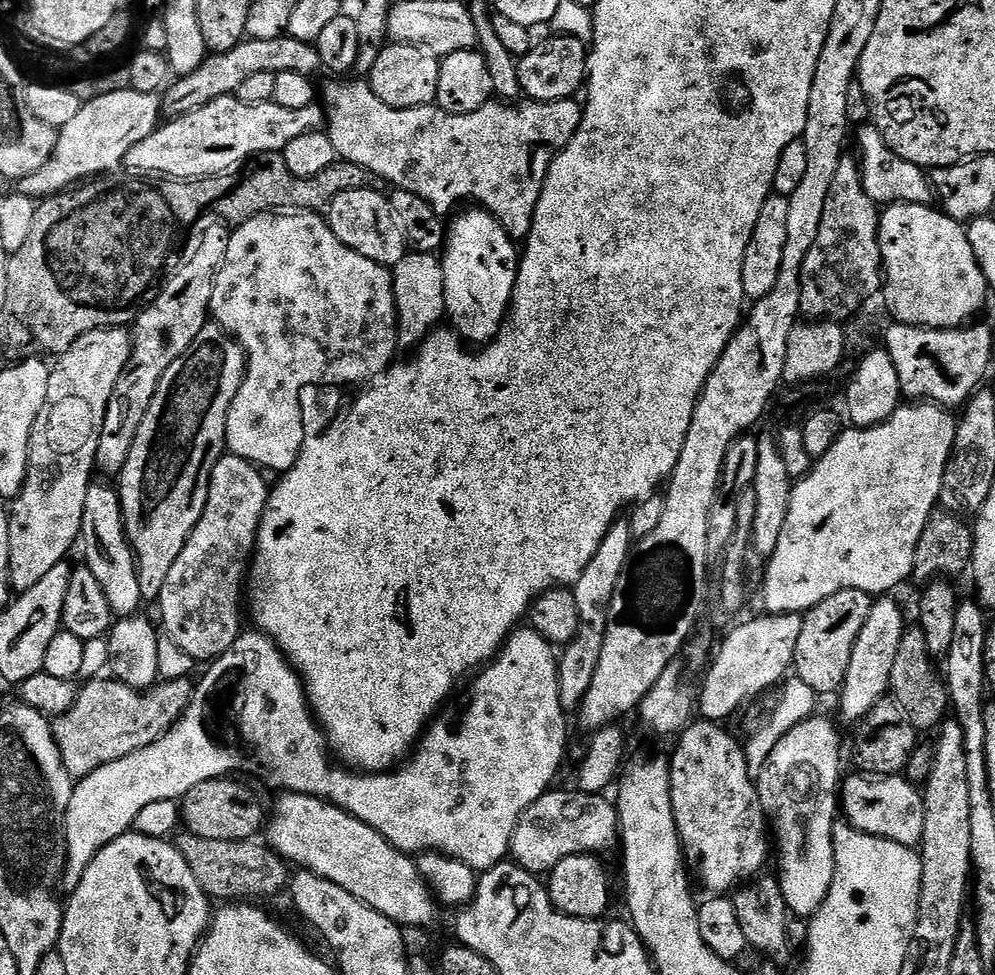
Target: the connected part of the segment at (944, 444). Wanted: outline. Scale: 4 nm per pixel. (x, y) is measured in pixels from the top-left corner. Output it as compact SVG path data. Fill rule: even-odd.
M908 402L897 408L894 415L886 418L884 424L873 428L845 427L840 437L822 454L809 468L808 473L795 481L790 494L790 510L786 510L786 522L782 526L782 534L778 537L778 546L774 546L774 554L766 562L768 568L764 572L764 608L768 614L782 612L805 613L809 608L818 606L830 594L838 594L843 588L850 590L862 590L869 594L888 594L891 588L896 588L904 579L912 576L914 566L914 554L918 550L918 538L922 538L922 530L926 530L926 522L930 514L937 511L940 502L940 491L944 481L944 471L948 465L948 459L954 446L956 426L958 420L949 409L942 408L931 402Z

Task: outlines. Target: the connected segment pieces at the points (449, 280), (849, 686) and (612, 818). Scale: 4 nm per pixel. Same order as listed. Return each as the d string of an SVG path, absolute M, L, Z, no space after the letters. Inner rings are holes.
M483 210L472 211L476 212L461 211L451 221L446 232L442 249L444 310L447 317L450 320L452 318L451 327L455 329L461 340L472 346L483 346L495 340L500 333L500 327L504 325L504 318L508 315L509 308L512 307L512 295L520 269L521 253L518 251L517 241L508 235L508 231L490 213Z
M880 598L873 603L866 626L862 626L858 642L854 642L854 654L850 654L844 687L838 693L840 716L844 720L859 722L879 700L885 699L889 691L890 670L894 666L894 654L898 654L898 642L902 642L906 621L903 610L888 599L892 598Z
M579 790L556 791L545 792L538 802L531 804L522 814L512 835L511 859L524 866L529 863L528 852L536 852L536 864L544 874L551 872L567 856L605 854L612 847L615 849L620 834L620 819L616 817L615 803L607 795Z

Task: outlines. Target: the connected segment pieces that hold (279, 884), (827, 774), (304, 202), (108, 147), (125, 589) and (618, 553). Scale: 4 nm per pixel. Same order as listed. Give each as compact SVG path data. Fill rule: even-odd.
M187 834L180 835L175 837L175 846L182 854L182 858L186 858L190 870L194 870L198 886L202 886L202 890L213 901L224 899L224 902L228 902L233 898L276 896L283 888L285 891L289 887L289 865L278 853L272 851L267 843L259 839L222 842Z
M813 714L806 722L794 726L782 737L770 756L766 758L764 768L755 777L756 789L760 795L760 805L764 807L771 835L774 837L774 856L780 859L778 879L782 898L789 913L796 918L815 917L830 886L834 882L836 855L832 845L832 828L838 823L838 789L842 783L840 772L840 736L836 728L821 714Z
M259 152L258 155L253 156L251 160L243 165L242 171L244 173L237 178L236 185L229 192L222 193L216 200L217 206L224 211L223 223L229 226L245 224L250 218L261 216L264 212L320 210L338 194L346 194L350 190L358 190L359 188L376 188L378 184L378 178L372 172L367 172L362 166L354 166L343 162L331 164L326 170L322 170L322 174L318 174L314 178L298 178L294 174L290 174L290 170L286 170L286 162L279 152Z
M129 87L101 92L85 99L74 119L59 128L54 154L46 166L18 181L19 195L33 198L55 196L97 174L108 174L119 169L130 152L130 146L142 142L142 138L151 134L161 120L162 100L157 94L142 94Z
M93 482L88 485L86 504L82 514L82 530L80 531L82 548L84 544L83 563L101 587L109 603L111 615L116 618L135 616L145 603L142 598L142 585L138 582L136 556L128 541L124 529L124 515L120 509L120 494L115 487Z
M627 519L617 520L614 526L602 538L602 546L598 546L598 554L590 558L590 566L578 578L574 585L578 602L578 634L569 644L563 645L558 656L558 698L562 702L565 713L572 714L580 707L586 690L590 690L590 682L594 678L594 670L598 666L598 658L602 658L602 642L606 638L608 625L608 607L614 598L614 586L618 586L618 578L622 578L622 570L632 552L634 541L630 534Z

